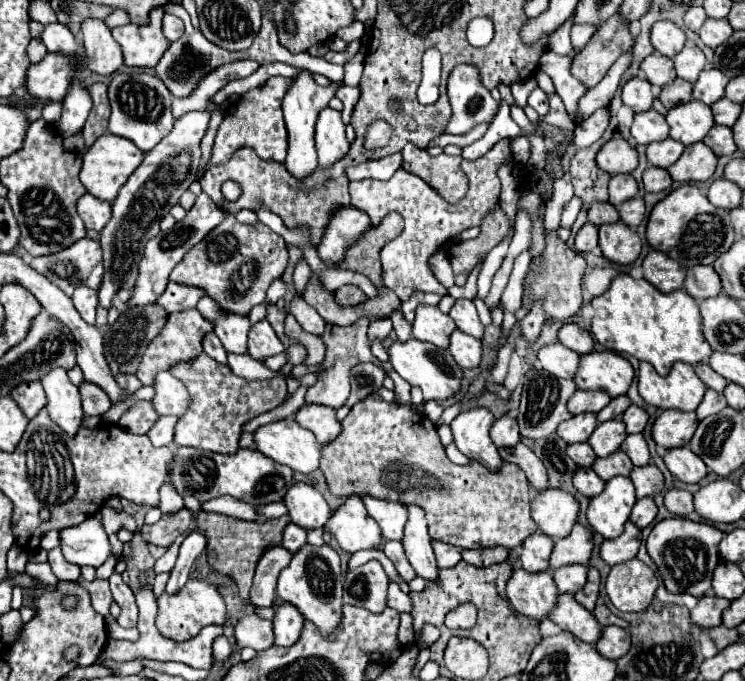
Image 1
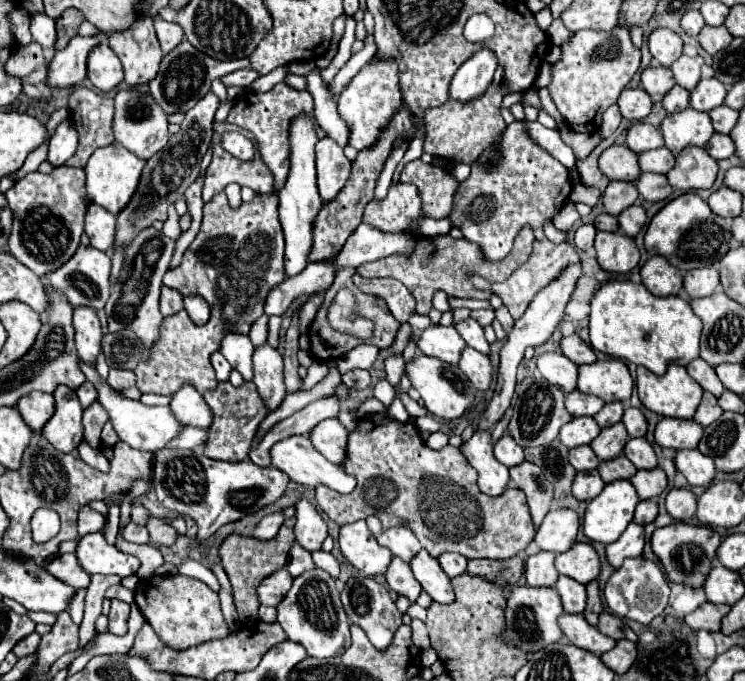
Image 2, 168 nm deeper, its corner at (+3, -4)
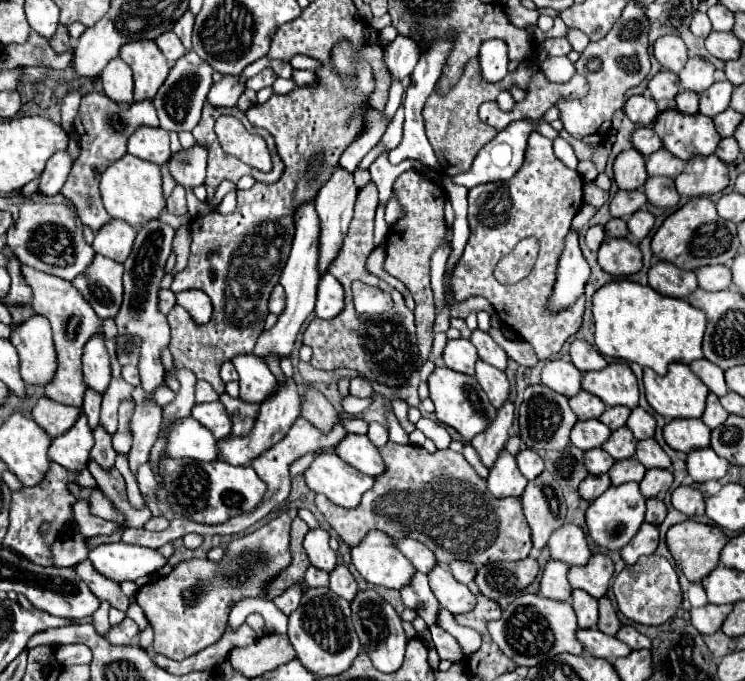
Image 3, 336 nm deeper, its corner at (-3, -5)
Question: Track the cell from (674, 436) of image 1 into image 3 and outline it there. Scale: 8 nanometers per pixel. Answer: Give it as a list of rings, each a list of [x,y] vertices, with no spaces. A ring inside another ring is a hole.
[[[672,420],[664,426],[664,440],[672,450],[692,452],[710,446],[710,428],[700,420]]]

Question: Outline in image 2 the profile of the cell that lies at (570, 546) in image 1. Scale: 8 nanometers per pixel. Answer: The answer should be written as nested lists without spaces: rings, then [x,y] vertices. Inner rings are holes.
[[[576,541],[570,551],[556,555],[556,569],[560,575],[570,575],[580,583],[590,583],[600,573],[600,559],[590,543]]]

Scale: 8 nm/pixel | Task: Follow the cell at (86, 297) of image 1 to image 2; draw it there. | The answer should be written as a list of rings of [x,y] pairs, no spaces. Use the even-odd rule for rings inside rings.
[[[74,307],[74,329],[76,329],[76,349],[78,357],[86,363],[96,363],[100,353],[102,329],[92,307]]]

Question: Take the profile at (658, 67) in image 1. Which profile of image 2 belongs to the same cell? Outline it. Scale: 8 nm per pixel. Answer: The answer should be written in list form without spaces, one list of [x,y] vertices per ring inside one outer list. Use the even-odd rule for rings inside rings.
[[[658,65],[658,67],[648,67],[642,71],[642,87],[650,95],[654,95],[654,93],[666,95],[674,85],[676,85],[676,81],[668,67]]]

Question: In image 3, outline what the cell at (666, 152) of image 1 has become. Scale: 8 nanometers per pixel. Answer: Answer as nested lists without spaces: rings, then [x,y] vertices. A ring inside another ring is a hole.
[[[664,148],[648,156],[646,160],[650,176],[666,176],[666,178],[676,178],[680,172],[684,172],[684,164],[686,164],[684,160],[668,154]]]

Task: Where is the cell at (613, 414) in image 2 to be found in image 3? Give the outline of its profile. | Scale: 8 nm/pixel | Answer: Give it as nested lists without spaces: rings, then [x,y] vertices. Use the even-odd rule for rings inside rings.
[[[612,406],[612,408],[606,408],[606,412],[598,420],[604,422],[610,430],[618,430],[620,426],[626,424],[628,416],[630,416],[630,410],[626,406]]]

